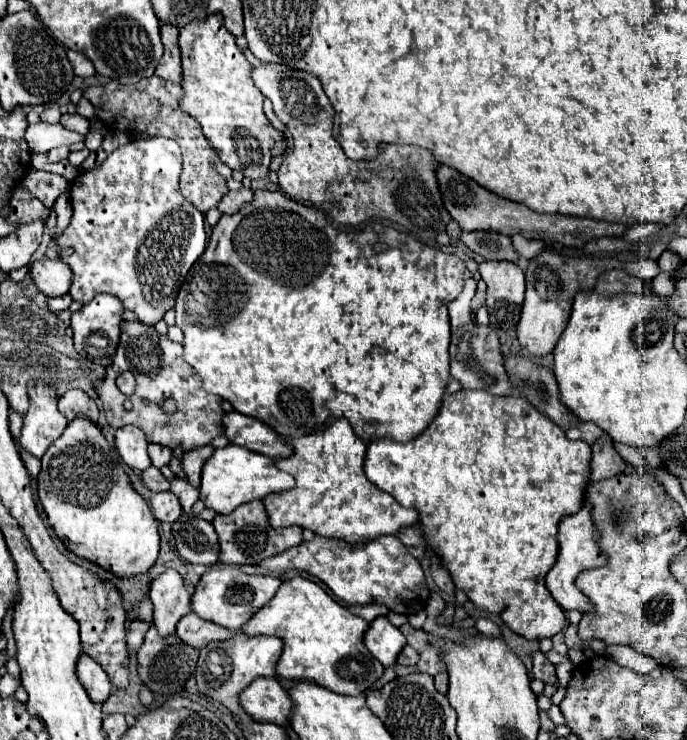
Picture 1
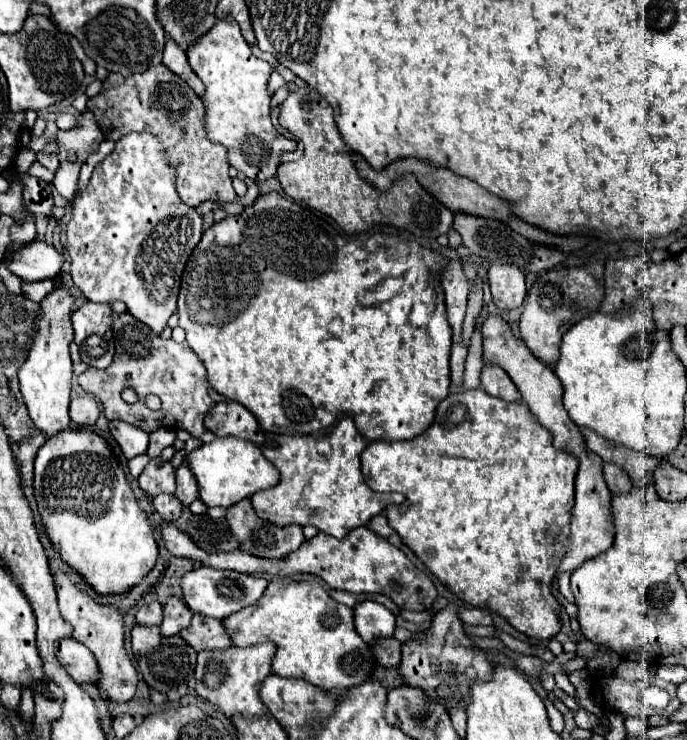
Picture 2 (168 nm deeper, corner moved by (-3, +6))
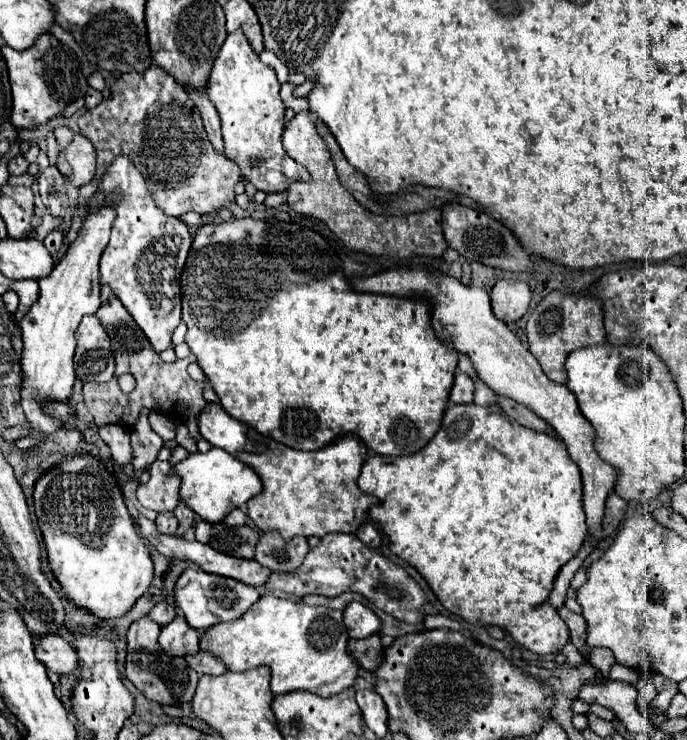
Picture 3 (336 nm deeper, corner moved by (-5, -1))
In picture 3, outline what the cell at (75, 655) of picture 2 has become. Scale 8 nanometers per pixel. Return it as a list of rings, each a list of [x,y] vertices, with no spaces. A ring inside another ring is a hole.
[[[59,634],[37,636],[33,638],[33,644],[35,644],[35,654],[39,662],[47,670],[53,670],[57,674],[69,674],[79,664],[75,650]]]

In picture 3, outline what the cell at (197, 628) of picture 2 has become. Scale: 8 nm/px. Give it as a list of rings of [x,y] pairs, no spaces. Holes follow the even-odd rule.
[[[199,650],[197,654],[193,654],[193,656],[187,656],[185,660],[187,660],[187,664],[189,664],[191,668],[195,668],[195,672],[197,672],[197,674],[219,676],[219,674],[227,672],[225,664],[223,664],[219,658],[211,656],[211,654],[205,654],[205,652],[201,652],[201,650]]]

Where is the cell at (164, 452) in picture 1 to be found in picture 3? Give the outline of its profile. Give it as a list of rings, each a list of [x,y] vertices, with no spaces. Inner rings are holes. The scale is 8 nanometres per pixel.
[[[143,408],[139,412],[139,420],[135,422],[131,430],[131,446],[133,446],[133,468],[135,470],[145,470],[157,460],[157,452],[163,446],[161,436],[157,436],[151,426],[149,426],[148,415],[150,411]]]

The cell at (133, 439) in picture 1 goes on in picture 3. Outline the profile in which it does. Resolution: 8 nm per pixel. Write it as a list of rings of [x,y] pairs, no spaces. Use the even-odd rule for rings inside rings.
[[[117,424],[101,426],[99,436],[109,446],[111,456],[117,464],[131,462],[131,458],[133,458],[131,456],[131,440],[129,440],[129,432],[123,426],[117,426]]]

